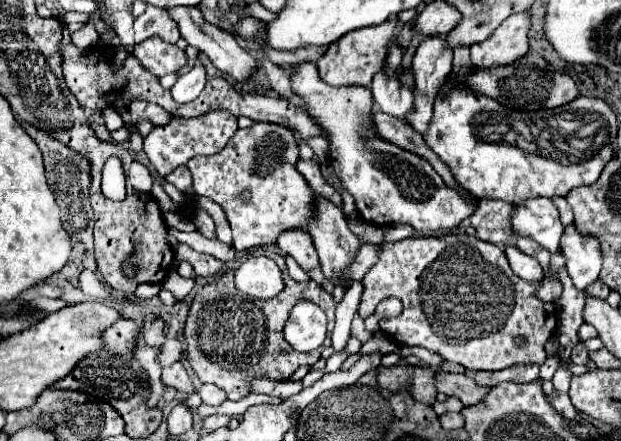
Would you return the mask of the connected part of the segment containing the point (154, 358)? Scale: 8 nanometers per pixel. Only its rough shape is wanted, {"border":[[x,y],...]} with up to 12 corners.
{"border":[[138,345],[134,359],[150,377],[150,407],[156,407],[164,387],[160,381],[161,348]]}

